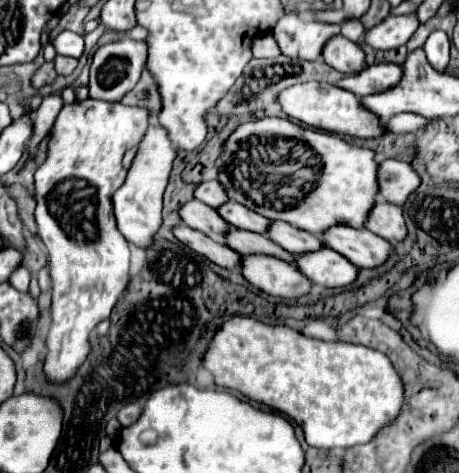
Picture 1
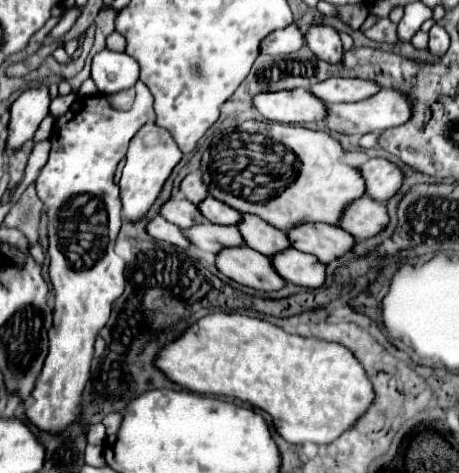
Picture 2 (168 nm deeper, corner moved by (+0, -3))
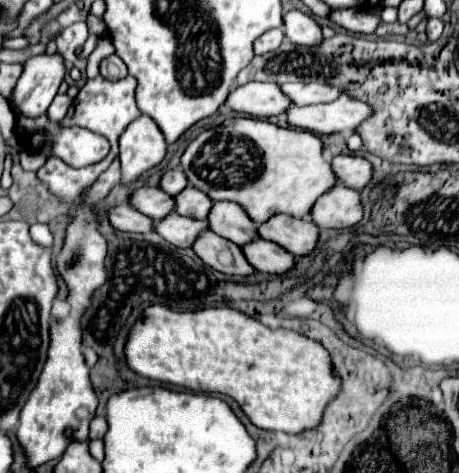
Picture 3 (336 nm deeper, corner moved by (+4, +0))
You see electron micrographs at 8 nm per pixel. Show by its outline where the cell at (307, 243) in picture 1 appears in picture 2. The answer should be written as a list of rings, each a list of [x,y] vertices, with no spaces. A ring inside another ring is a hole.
[[[243,214],[237,228],[239,228],[239,234],[243,236],[243,242],[249,248],[253,248],[265,256],[273,256],[273,254],[281,252],[283,248],[291,246],[283,230],[277,230],[275,226],[267,224],[265,220],[261,220],[255,214]]]

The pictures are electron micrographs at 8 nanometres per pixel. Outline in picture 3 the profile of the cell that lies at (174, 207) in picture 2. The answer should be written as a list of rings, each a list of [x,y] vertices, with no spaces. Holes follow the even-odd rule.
[[[143,187],[133,193],[131,205],[151,217],[153,221],[159,221],[167,217],[171,211],[175,211],[175,197],[167,195],[163,189],[155,187]]]

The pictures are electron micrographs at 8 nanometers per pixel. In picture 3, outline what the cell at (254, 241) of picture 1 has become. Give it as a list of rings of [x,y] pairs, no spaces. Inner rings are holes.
[[[171,213],[163,221],[155,223],[155,231],[167,241],[171,241],[175,247],[185,249],[185,247],[193,247],[199,233],[209,231],[209,225],[207,221],[197,221],[191,217],[183,217],[179,213]]]

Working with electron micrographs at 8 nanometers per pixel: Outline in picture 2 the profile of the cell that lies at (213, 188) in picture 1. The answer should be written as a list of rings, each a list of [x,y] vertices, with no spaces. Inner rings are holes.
[[[191,172],[187,174],[183,180],[181,180],[181,186],[179,190],[185,194],[185,198],[193,204],[199,204],[205,196],[207,196],[207,188],[201,180],[201,174],[199,172]]]

